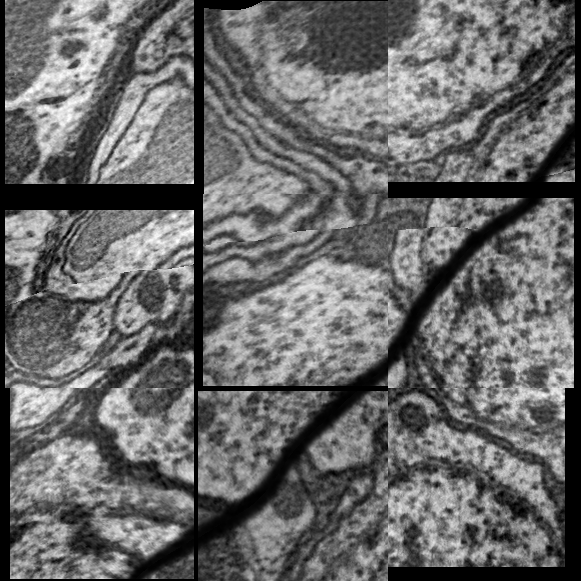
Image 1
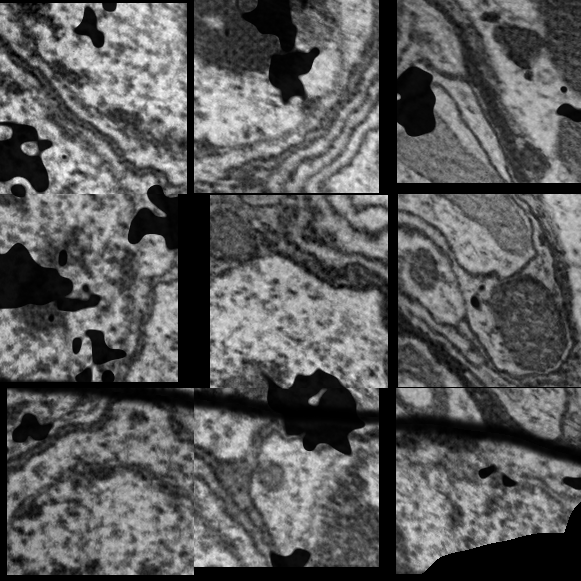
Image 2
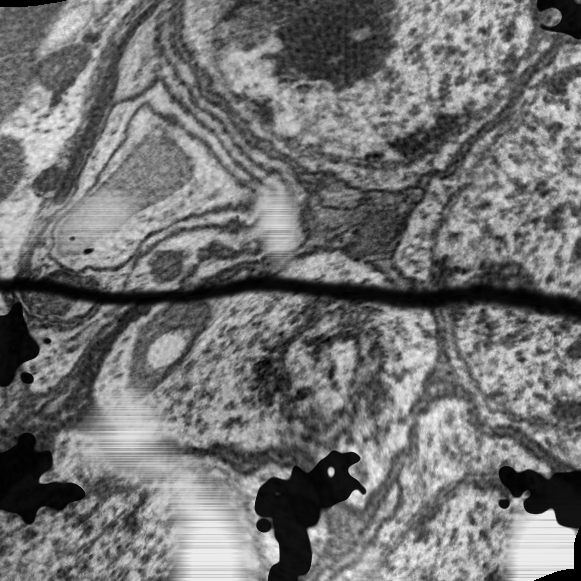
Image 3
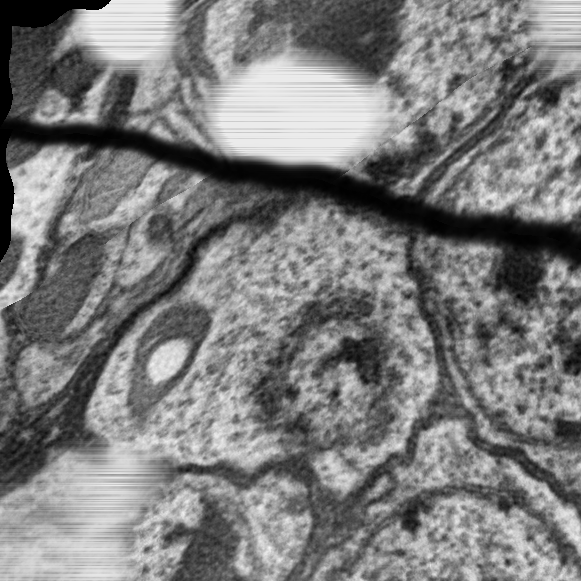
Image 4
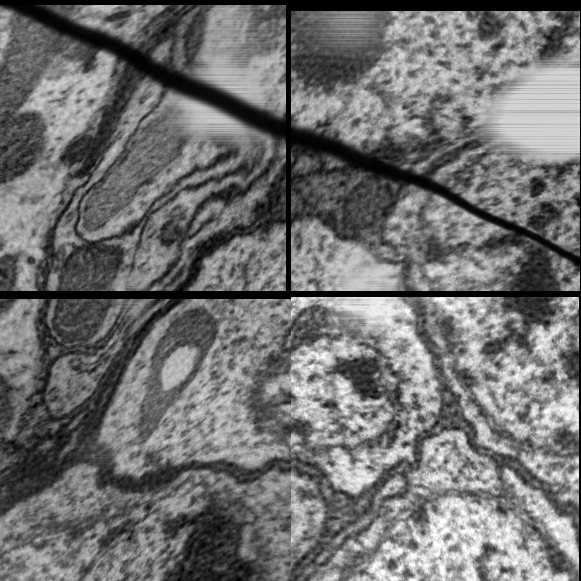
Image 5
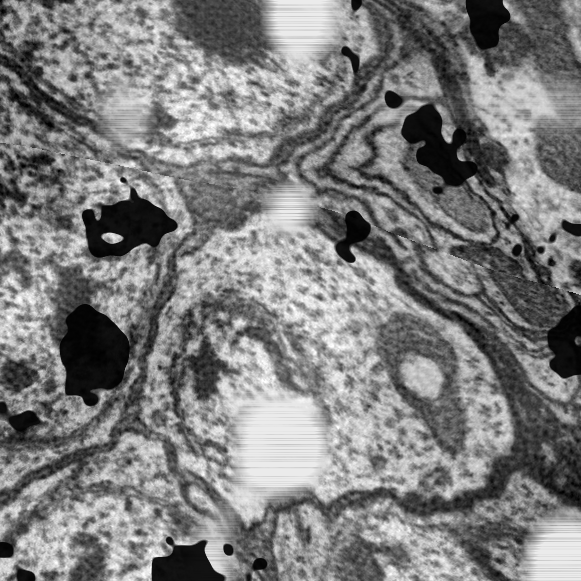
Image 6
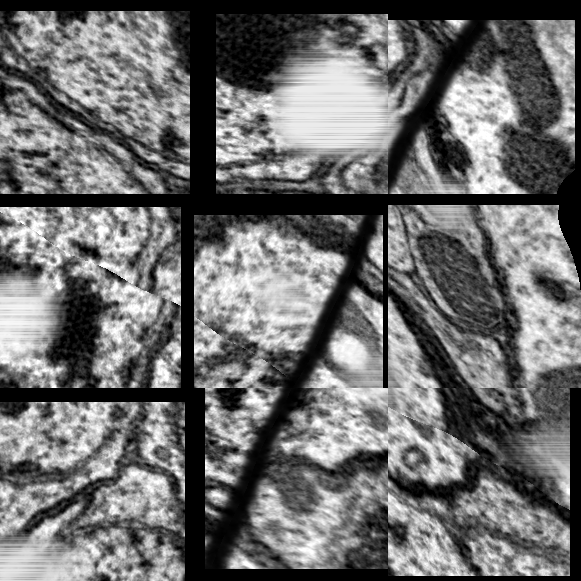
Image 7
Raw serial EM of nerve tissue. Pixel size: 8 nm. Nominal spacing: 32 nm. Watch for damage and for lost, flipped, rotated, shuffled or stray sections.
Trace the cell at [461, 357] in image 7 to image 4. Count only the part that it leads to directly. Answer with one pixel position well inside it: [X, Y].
[37, 375]

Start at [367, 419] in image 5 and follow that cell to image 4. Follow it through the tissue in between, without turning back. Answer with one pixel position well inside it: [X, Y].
[250, 390]

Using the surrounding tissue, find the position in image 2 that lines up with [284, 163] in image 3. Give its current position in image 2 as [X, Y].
[294, 154]

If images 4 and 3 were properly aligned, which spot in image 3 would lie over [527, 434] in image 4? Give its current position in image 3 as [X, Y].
[526, 413]

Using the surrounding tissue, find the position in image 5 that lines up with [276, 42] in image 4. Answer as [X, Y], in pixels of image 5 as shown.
[272, 38]

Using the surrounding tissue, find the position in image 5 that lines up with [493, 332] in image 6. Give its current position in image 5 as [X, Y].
[125, 335]

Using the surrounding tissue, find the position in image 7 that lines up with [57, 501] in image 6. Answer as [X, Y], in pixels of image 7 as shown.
[69, 541]

